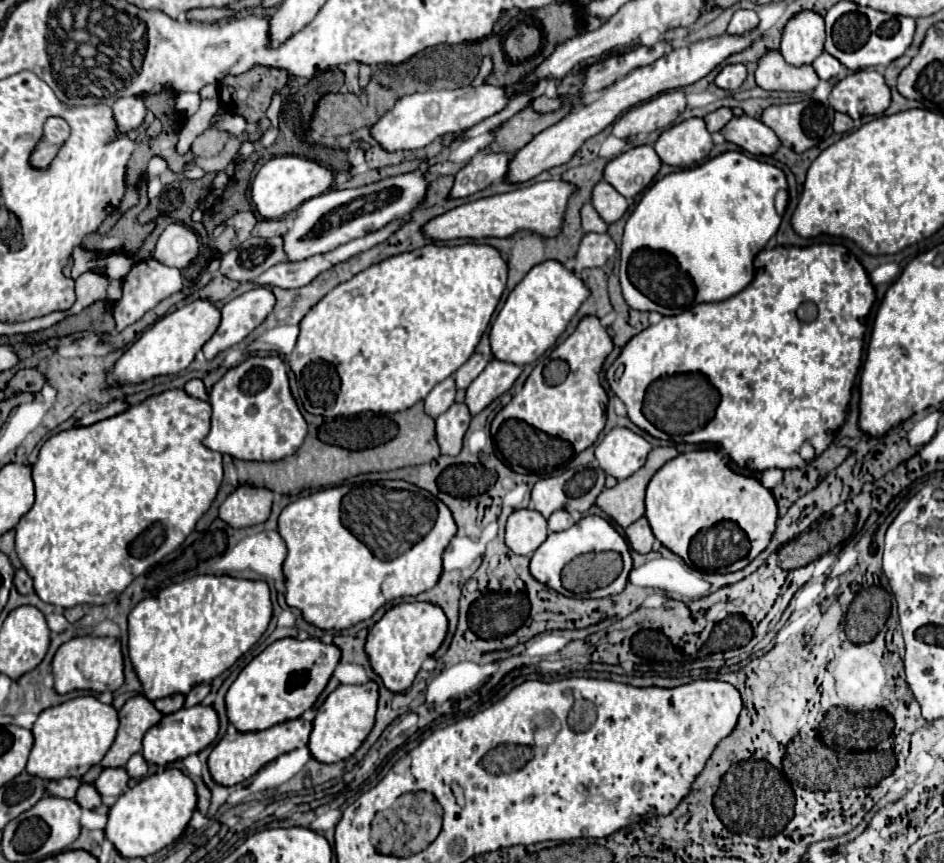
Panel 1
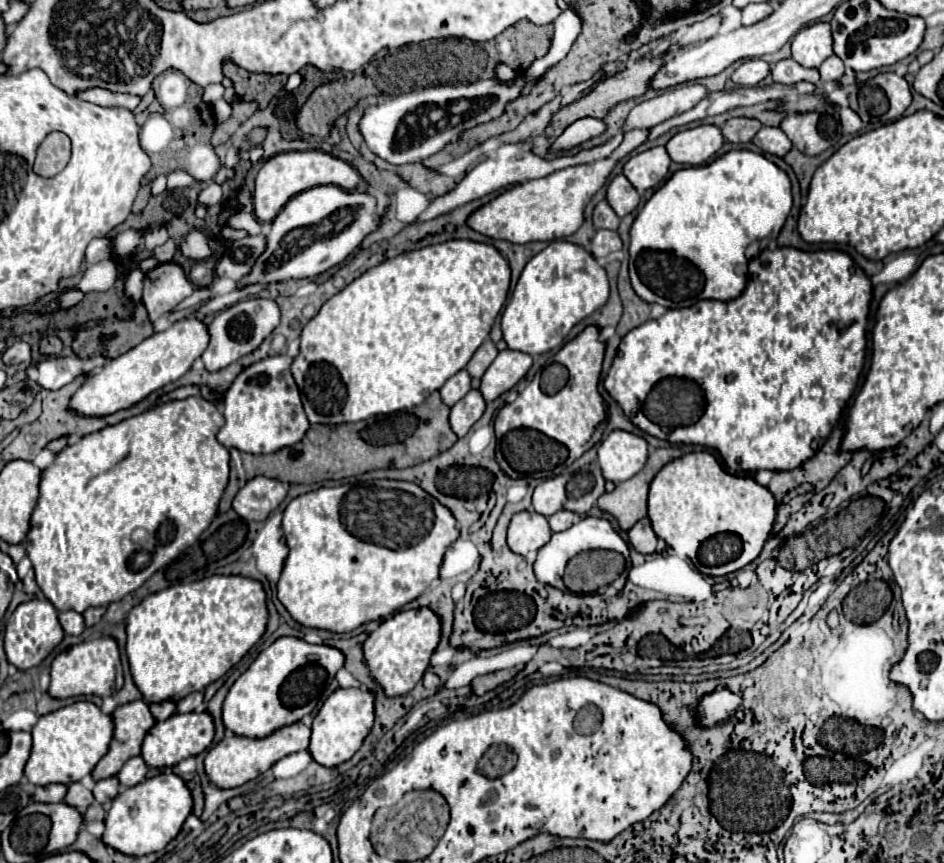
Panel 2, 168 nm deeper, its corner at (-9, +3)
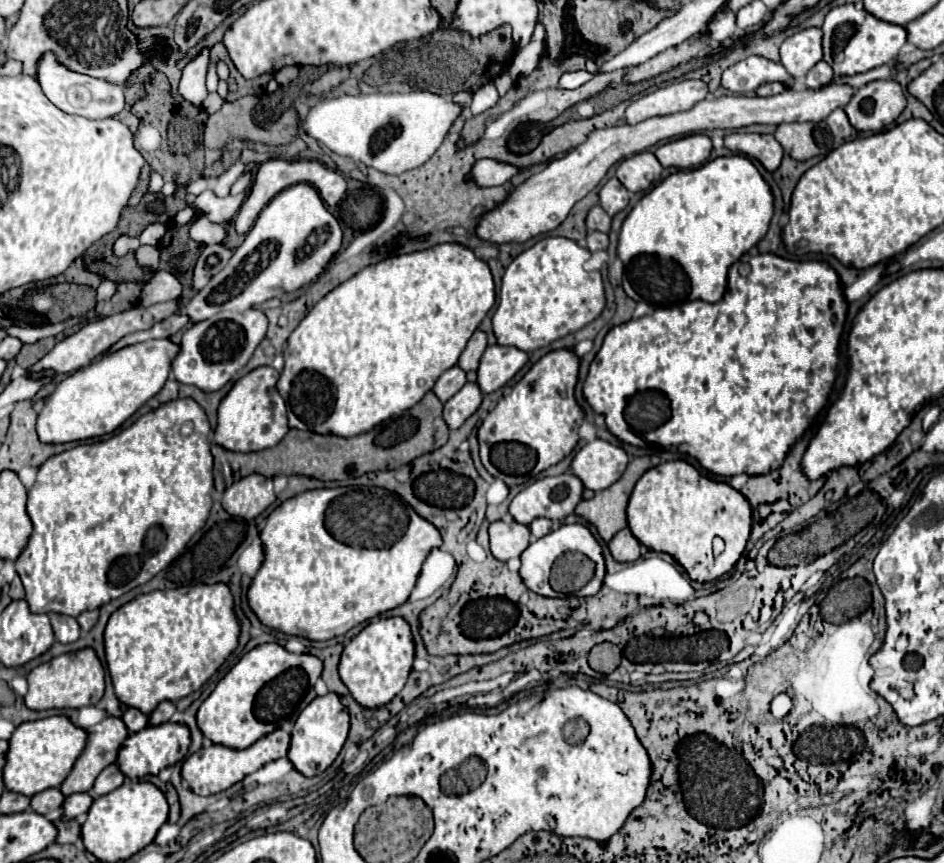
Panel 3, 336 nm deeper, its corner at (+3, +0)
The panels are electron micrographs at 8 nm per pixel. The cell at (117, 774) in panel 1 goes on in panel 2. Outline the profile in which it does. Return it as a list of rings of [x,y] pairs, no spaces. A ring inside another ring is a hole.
[[[114,776],[114,778],[106,778],[106,780],[96,782],[92,794],[94,794],[96,802],[100,802],[100,804],[108,810],[110,804],[112,804],[112,800],[114,800],[114,796],[118,794],[118,780],[116,780],[116,776]]]

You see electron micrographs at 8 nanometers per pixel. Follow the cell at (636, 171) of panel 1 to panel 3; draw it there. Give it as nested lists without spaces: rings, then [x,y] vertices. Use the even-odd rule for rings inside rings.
[[[642,151],[624,159],[616,169],[616,177],[628,191],[652,189],[660,181],[660,175],[662,165],[650,151]]]

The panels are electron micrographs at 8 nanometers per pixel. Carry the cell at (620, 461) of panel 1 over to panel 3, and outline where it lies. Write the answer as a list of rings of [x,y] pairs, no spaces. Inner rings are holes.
[[[596,439],[576,453],[572,471],[582,479],[586,489],[602,491],[622,477],[628,461],[630,457],[620,445]]]

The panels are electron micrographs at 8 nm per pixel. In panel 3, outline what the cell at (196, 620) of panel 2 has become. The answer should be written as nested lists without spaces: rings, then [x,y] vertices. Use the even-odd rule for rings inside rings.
[[[226,583],[192,585],[184,591],[152,591],[138,595],[110,615],[104,643],[106,663],[114,683],[116,697],[128,705],[138,707],[142,713],[152,713],[162,701],[182,699],[200,689],[238,647],[240,623],[234,613],[234,595]]]

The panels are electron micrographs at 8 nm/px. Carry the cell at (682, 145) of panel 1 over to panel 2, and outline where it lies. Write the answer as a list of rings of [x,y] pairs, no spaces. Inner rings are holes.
[[[696,126],[692,130],[678,132],[666,144],[666,150],[678,164],[700,166],[714,158],[714,154],[722,148],[722,142],[724,138],[716,126]]]

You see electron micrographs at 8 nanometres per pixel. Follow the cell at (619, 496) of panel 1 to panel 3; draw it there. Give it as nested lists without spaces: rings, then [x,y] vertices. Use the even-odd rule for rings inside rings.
[[[644,455],[644,457],[634,457],[622,479],[618,479],[618,483],[610,485],[604,491],[598,491],[592,499],[588,501],[580,501],[576,507],[576,515],[584,517],[586,521],[594,523],[600,537],[608,543],[622,527],[628,525],[626,521],[626,507],[628,507],[628,499],[630,493],[636,485],[636,481],[652,467],[656,467],[660,463],[658,455]]]

